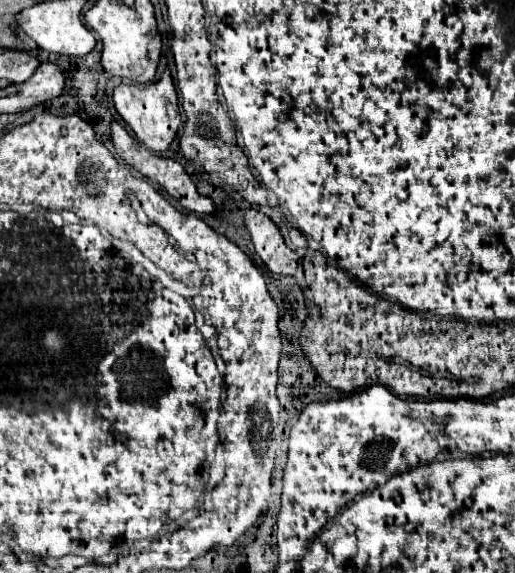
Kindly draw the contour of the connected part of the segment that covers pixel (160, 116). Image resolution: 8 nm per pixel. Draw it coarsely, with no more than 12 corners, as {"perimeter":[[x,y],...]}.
{"perimeter":[[169,69],[119,85],[117,113],[145,147],[167,151],[181,127]]}

